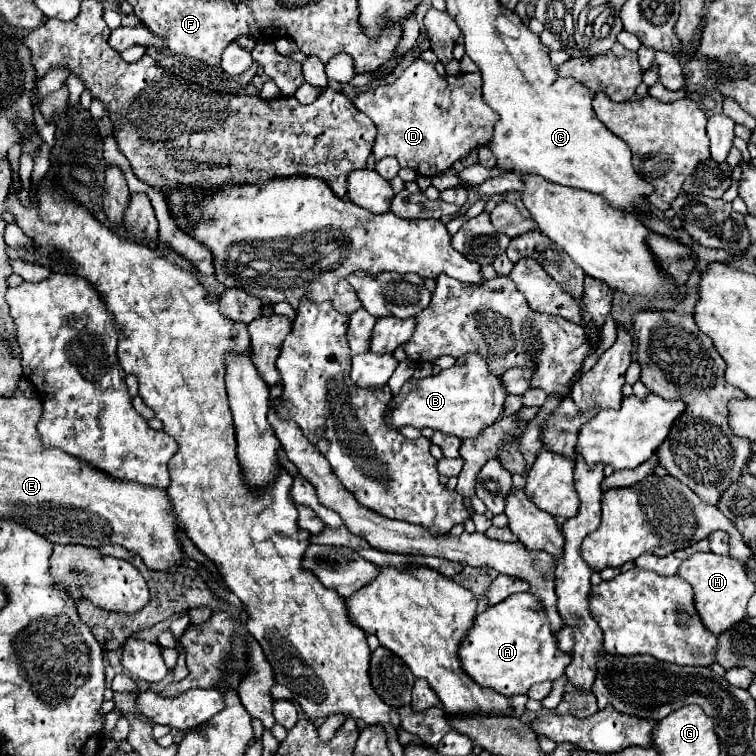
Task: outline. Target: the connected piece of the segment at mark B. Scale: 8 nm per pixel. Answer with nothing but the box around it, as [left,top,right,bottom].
[385,354,507,440]

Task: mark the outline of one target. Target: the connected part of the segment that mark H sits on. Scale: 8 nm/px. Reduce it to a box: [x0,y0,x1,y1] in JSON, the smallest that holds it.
[679,552,755,634]

